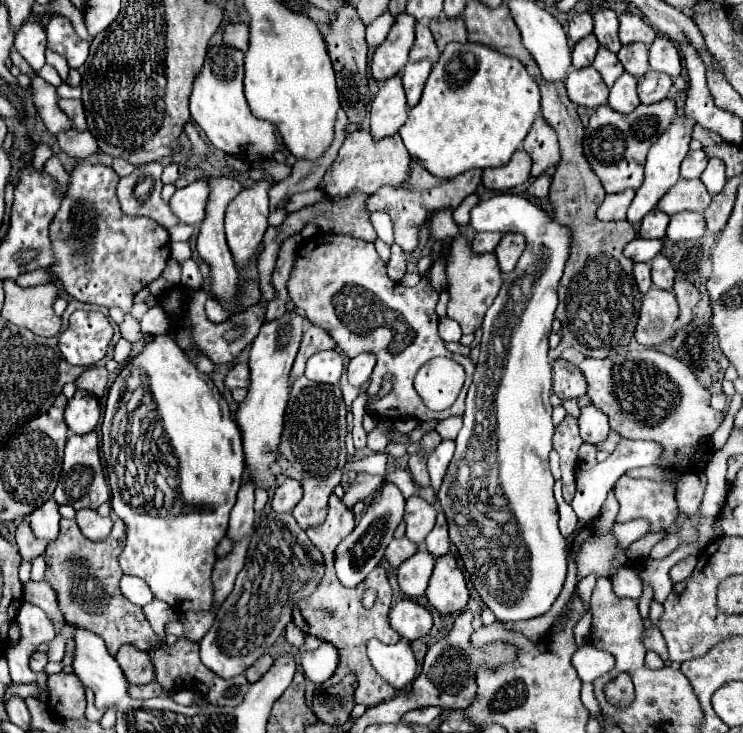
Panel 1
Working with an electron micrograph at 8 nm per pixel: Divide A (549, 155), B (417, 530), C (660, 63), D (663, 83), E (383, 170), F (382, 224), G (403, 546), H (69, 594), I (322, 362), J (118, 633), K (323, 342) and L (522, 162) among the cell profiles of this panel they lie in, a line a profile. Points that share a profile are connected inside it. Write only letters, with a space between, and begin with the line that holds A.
A
B
C
D
E
F
G
H J
I
K
L

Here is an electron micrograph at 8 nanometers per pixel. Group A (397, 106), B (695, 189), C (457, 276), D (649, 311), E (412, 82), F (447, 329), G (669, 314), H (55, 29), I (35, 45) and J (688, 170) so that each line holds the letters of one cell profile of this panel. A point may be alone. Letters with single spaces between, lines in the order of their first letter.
A
B
C
D G
E
F
H
I
J

